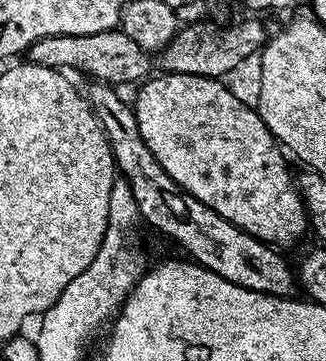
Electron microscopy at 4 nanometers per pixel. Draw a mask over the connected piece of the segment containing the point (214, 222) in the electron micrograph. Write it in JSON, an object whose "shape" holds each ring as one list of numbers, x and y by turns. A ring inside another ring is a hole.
{"shape":[[104,83,90,86,87,100,109,140,116,172,130,183,140,220,158,229,163,236,170,237,185,252,182,254,188,255,207,271,215,271,219,279,227,279,227,283,235,283,235,287,247,287,247,291,270,293,272,297,293,297,299,289,298,274,281,254,284,252,227,223,227,219,211,211,207,203,199,203,195,195,183,191,183,187,179,187,179,183,175,183,175,179,171,179,171,175,159,167,159,159,155,159,147,143,143,143,132,104,128,100,125,102,114,86]]}

